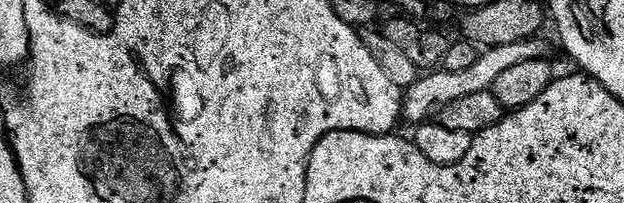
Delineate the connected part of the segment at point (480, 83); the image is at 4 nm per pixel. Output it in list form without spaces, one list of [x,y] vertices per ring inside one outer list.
[[[542,37],[516,41],[516,45],[500,45],[483,50],[479,54],[476,65],[463,69],[460,73],[448,73],[435,69],[423,74],[411,87],[405,88],[402,96],[402,119],[410,125],[421,125],[443,107],[452,105],[452,101],[460,101],[464,97],[472,97],[472,93],[480,93],[493,88],[496,77],[512,69],[512,65],[520,65],[520,61],[536,61],[547,58],[546,43]]]

